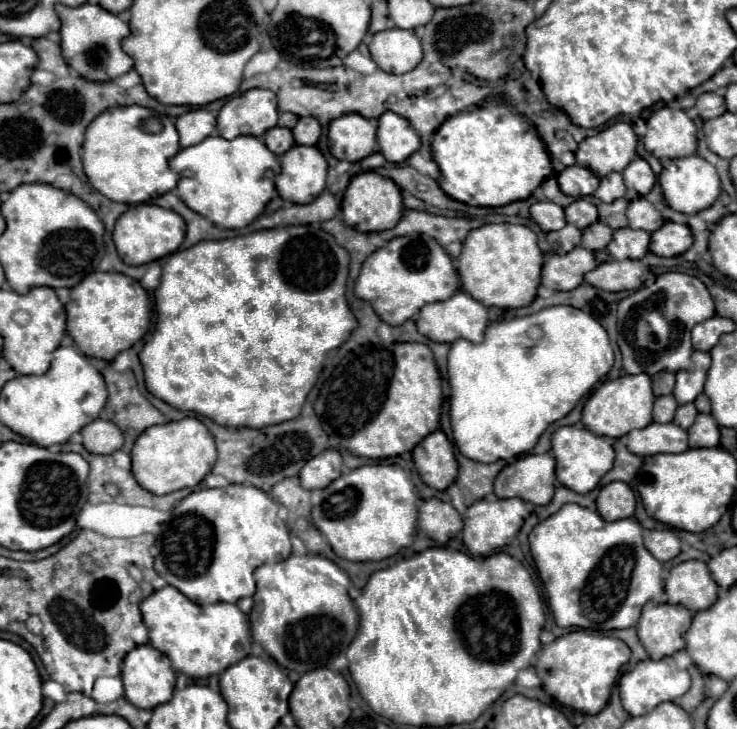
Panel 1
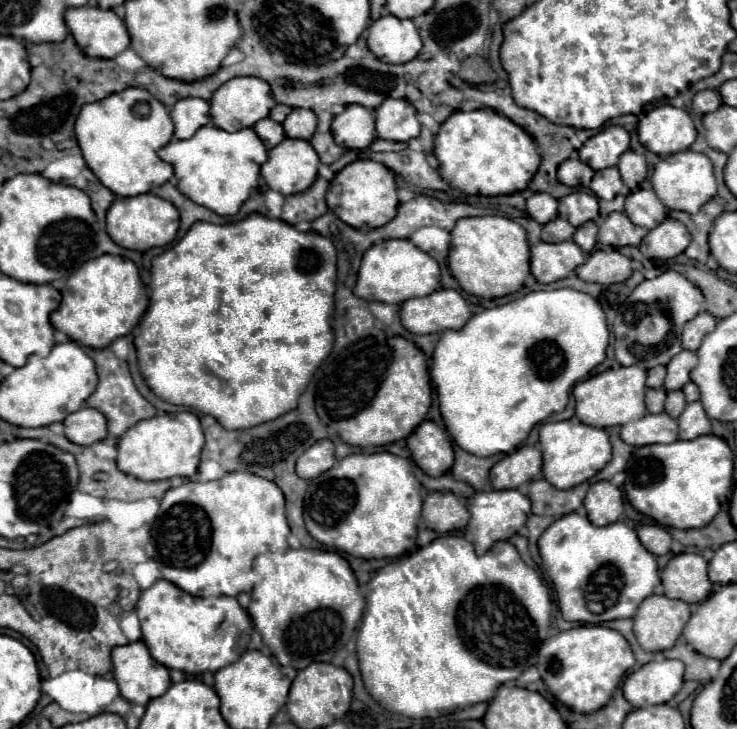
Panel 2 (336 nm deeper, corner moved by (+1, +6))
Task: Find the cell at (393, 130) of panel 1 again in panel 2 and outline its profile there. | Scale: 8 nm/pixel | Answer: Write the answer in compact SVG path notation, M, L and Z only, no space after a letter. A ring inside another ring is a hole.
M386 98L376 110L376 132L382 140L408 142L420 136L420 122L416 110L408 100Z

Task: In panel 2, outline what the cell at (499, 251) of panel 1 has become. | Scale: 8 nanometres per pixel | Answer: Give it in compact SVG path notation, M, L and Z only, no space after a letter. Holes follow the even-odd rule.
M504 216L462 218L452 230L448 266L464 292L480 298L500 298L522 288L530 274L530 246L526 230Z

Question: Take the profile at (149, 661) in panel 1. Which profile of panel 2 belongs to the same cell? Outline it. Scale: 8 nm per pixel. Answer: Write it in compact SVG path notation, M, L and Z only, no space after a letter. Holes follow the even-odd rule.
M144 642L116 646L112 650L112 662L120 694L132 704L146 706L154 696L162 696L172 684L168 668L150 656Z

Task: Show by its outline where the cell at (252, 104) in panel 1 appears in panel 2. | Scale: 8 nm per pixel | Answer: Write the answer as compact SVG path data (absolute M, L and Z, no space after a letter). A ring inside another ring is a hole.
M232 78L230 82L222 84L212 100L210 100L210 118L214 122L214 126L226 130L226 132L236 132L242 128L252 128L258 120L268 118L270 110L276 106L274 98L272 98L272 90L268 86L268 82L260 80L260 78Z

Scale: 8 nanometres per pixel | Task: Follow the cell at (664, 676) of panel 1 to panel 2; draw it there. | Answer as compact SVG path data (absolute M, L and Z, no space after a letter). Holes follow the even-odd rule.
M652 660L638 672L632 672L624 680L624 698L634 708L666 704L684 684L684 664L680 660Z

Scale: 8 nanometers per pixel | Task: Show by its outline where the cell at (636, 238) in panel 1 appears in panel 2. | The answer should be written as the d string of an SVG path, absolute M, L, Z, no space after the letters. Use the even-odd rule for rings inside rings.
M612 212L598 230L598 242L620 248L620 246L638 246L646 236L646 228L636 226L622 212Z

